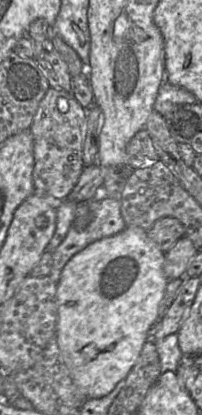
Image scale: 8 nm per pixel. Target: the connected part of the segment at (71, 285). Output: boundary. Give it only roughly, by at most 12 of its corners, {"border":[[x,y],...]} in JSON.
{"border":[[147,230],[76,253],[56,340],[88,399],[137,362],[169,282]]}

